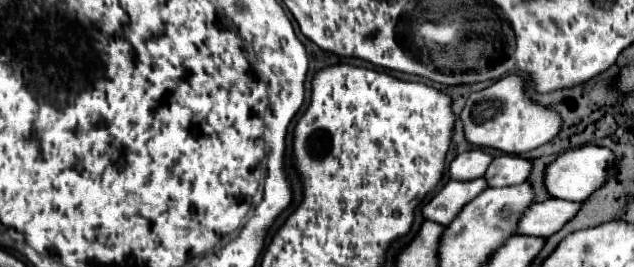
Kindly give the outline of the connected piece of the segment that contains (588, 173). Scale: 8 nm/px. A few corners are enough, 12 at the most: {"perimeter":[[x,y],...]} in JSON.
{"perimeter":[[583,145],[543,173],[553,199],[585,201],[615,173],[615,155]]}

